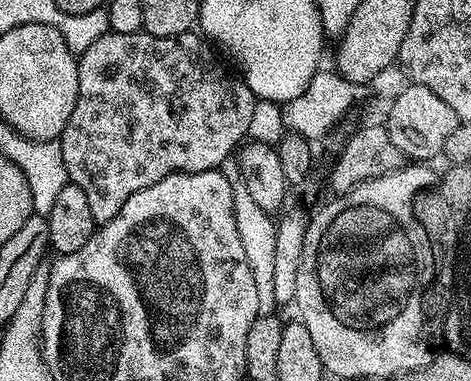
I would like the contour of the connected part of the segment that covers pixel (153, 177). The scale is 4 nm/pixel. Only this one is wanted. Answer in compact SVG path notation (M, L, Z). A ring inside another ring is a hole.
M110 31L79 54L78 99L59 140L69 181L83 187L98 226L115 219L119 207L135 191L143 191L143 187L151 187L159 179L167 179L172 173L202 173L224 165L234 156L233 148L249 137L251 115L258 98L240 76L232 77L216 56L193 31L178 37L156 37L144 31L131 35Z

